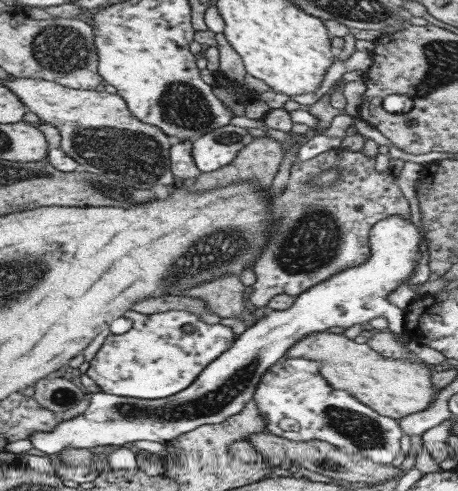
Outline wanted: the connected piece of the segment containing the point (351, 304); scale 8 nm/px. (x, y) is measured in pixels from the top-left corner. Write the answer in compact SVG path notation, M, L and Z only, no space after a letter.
M390 215L381 221L375 222L369 228L369 259L364 261L361 265L358 266L351 266L350 268L342 269L337 273L334 273L331 277L326 278L325 281L319 282L317 285L310 286L309 289L303 290L300 294L297 294L293 297L292 304L285 309L282 310L271 310L265 316L262 316L257 321L254 321L250 326L246 326L245 330L235 338L235 341L230 345L228 350L225 350L220 354L218 358L215 358L210 364L207 364L204 367L204 370L200 371L198 377L192 382L185 390L178 392L177 394L172 394L170 397L158 398L154 400L142 400L136 399L131 397L118 397L113 396L112 394L105 394L104 392L93 392L91 399L88 402L87 408L80 414L80 416L76 416L76 418L70 418L70 420L60 420L56 426L53 426L49 432L38 431L38 432L31 432L30 436L28 436L28 442L32 445L34 450L38 450L44 454L44 456L56 454L64 449L89 449L96 446L104 446L105 448L113 449L116 446L123 447L125 443L134 443L139 440L145 440L150 442L157 442L161 445L164 445L166 442L177 438L178 436L187 433L189 430L196 428L197 426L202 425L210 425L210 424L219 424L220 422L224 422L228 420L230 417L238 414L238 412L242 411L242 408L252 399L254 395L254 390L256 390L256 386L258 386L258 382L260 382L260 378L264 371L269 367L272 366L278 359L281 359L286 352L290 350L290 347L293 344L296 344L301 338L304 338L307 334L312 334L314 332L324 332L328 330L328 328L332 328L332 326L342 326L342 328L346 328L348 326L354 326L355 324L367 324L369 320L373 318L378 318L381 316L382 318L386 319L388 328L386 329L387 332L390 333L398 333L402 334L403 332L403 318L405 311L388 303L386 301L386 296L392 292L392 290L396 290L400 284L406 282L414 267L417 264L417 259L419 258L419 251L418 251L418 244L420 244L420 234L416 229L416 226L410 222L408 219L399 217L398 215Z

